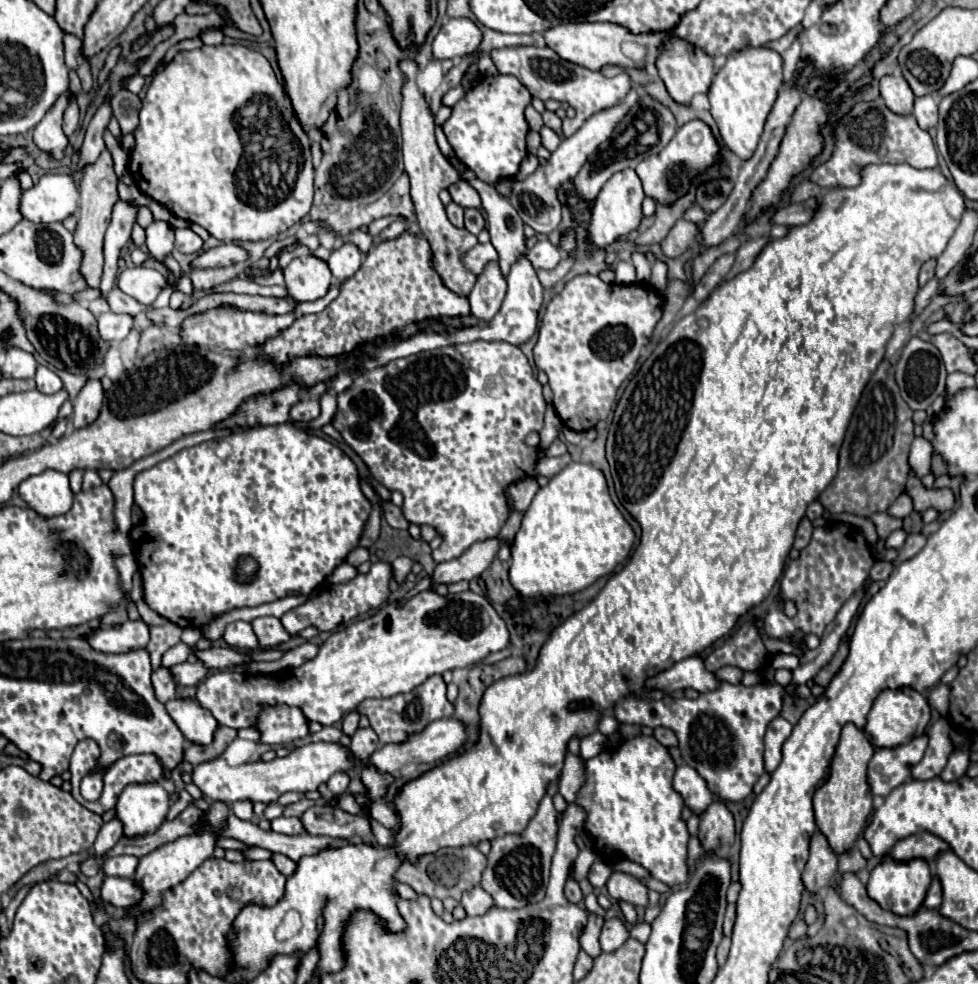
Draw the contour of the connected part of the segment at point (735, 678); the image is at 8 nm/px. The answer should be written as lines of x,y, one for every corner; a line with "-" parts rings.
724,666
724,668
720,668
720,670
716,672
716,678
718,678
720,682
740,684
740,680
742,680
742,670
738,670
738,668
734,668
734,666

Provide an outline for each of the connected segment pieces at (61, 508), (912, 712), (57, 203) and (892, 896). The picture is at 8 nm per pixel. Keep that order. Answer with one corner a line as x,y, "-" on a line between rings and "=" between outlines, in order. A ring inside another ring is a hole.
46,470
26,478
18,488
20,498
42,518
62,516
72,508
74,494
68,476
56,470
=
914,688
884,690
874,700
874,706
868,712
864,734
878,748
894,748
894,746
908,744
916,736
922,736
928,722
930,722
930,706
928,706
928,700
920,692
916,692
=
76,168
70,174
46,174
30,190
24,190
20,212
32,222
62,222
78,210
=
914,858
914,860
906,860
906,862
888,860
888,862
880,862
878,866
874,866
874,870
870,872
866,890
868,890
868,896
880,904
880,908
884,908
896,916
912,916
922,908
930,880
932,880
930,864
922,858

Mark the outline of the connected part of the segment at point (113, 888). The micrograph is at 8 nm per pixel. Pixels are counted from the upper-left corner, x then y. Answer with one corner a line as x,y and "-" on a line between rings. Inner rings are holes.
106,878
100,898
116,908
130,908
142,900
144,892
134,878

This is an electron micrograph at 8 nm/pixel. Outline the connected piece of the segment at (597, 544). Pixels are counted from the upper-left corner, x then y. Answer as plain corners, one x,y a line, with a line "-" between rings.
570,462
538,490
512,542
510,582
522,596
564,596
588,588
622,564
636,534
608,494
604,474
592,464

